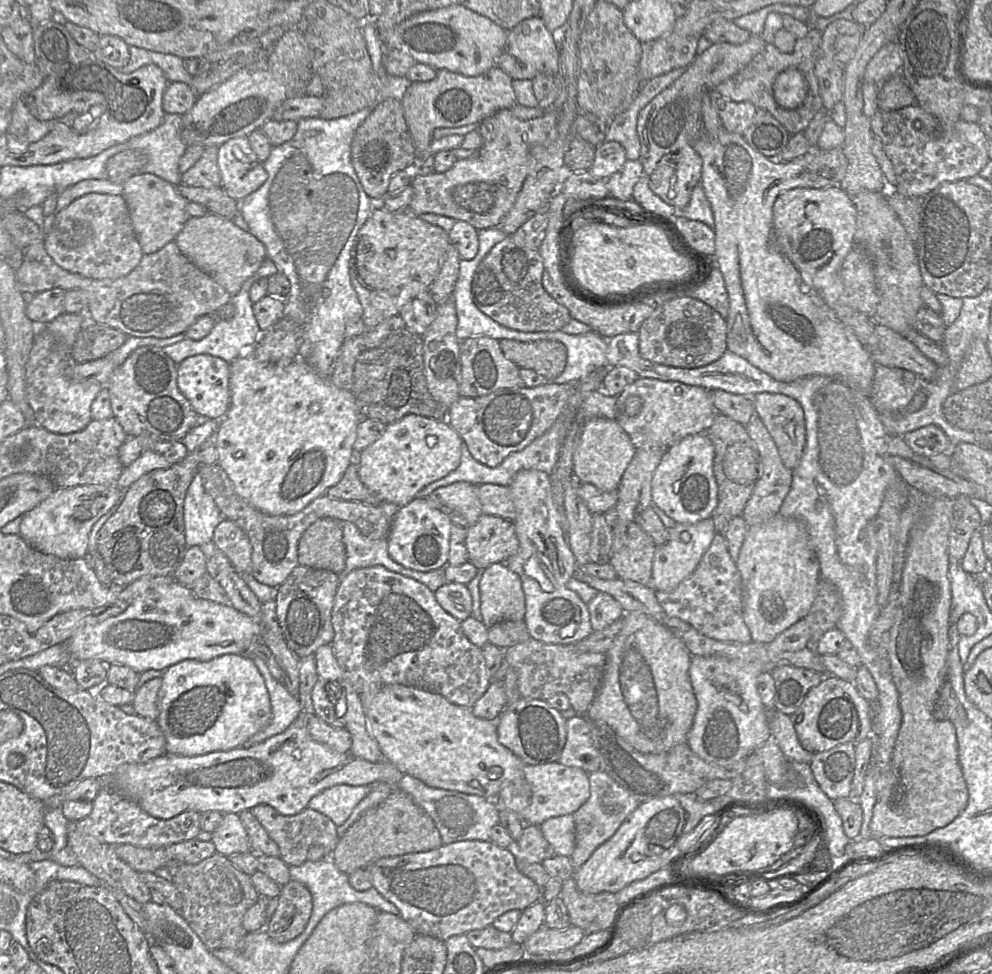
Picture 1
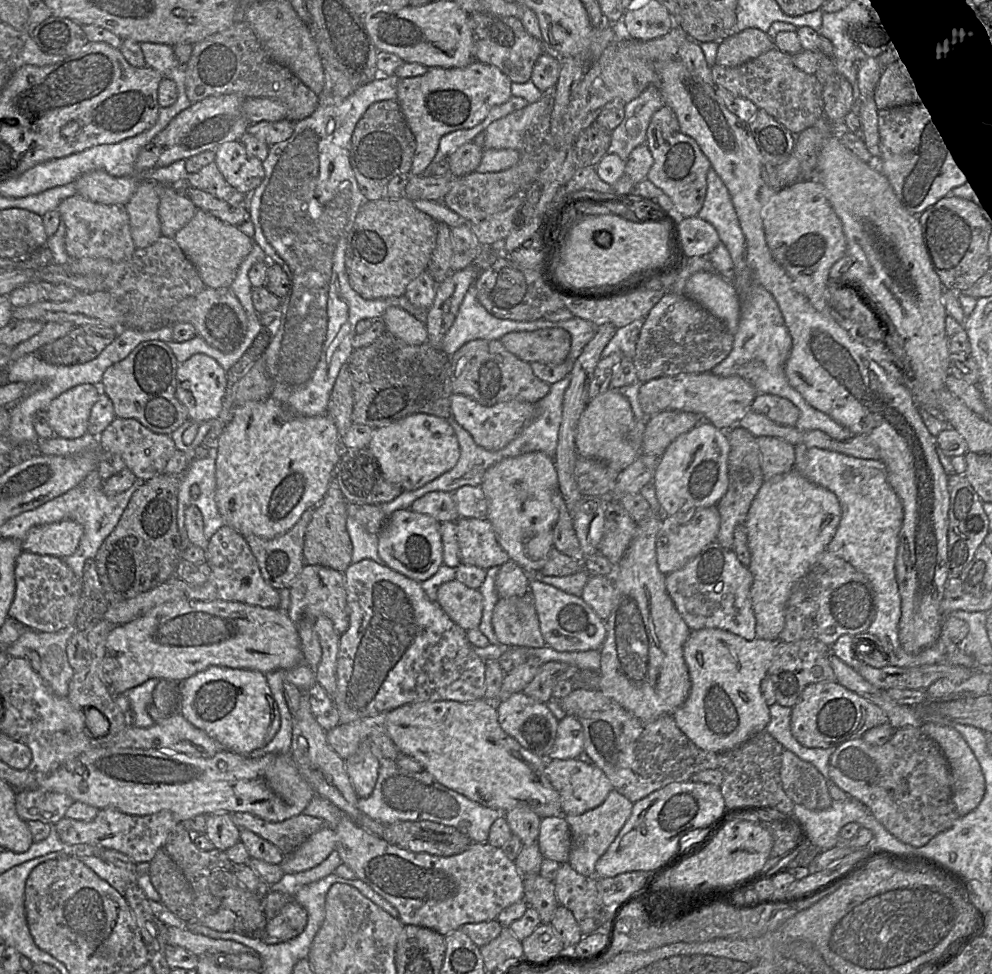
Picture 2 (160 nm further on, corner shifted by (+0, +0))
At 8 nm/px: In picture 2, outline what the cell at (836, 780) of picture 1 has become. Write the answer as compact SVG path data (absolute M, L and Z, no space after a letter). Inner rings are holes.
M920 726L896 729L883 745L870 745L863 738L841 743L829 758L829 778L849 797L864 804L893 836L916 848L951 828L960 818L951 799L949 764Z

